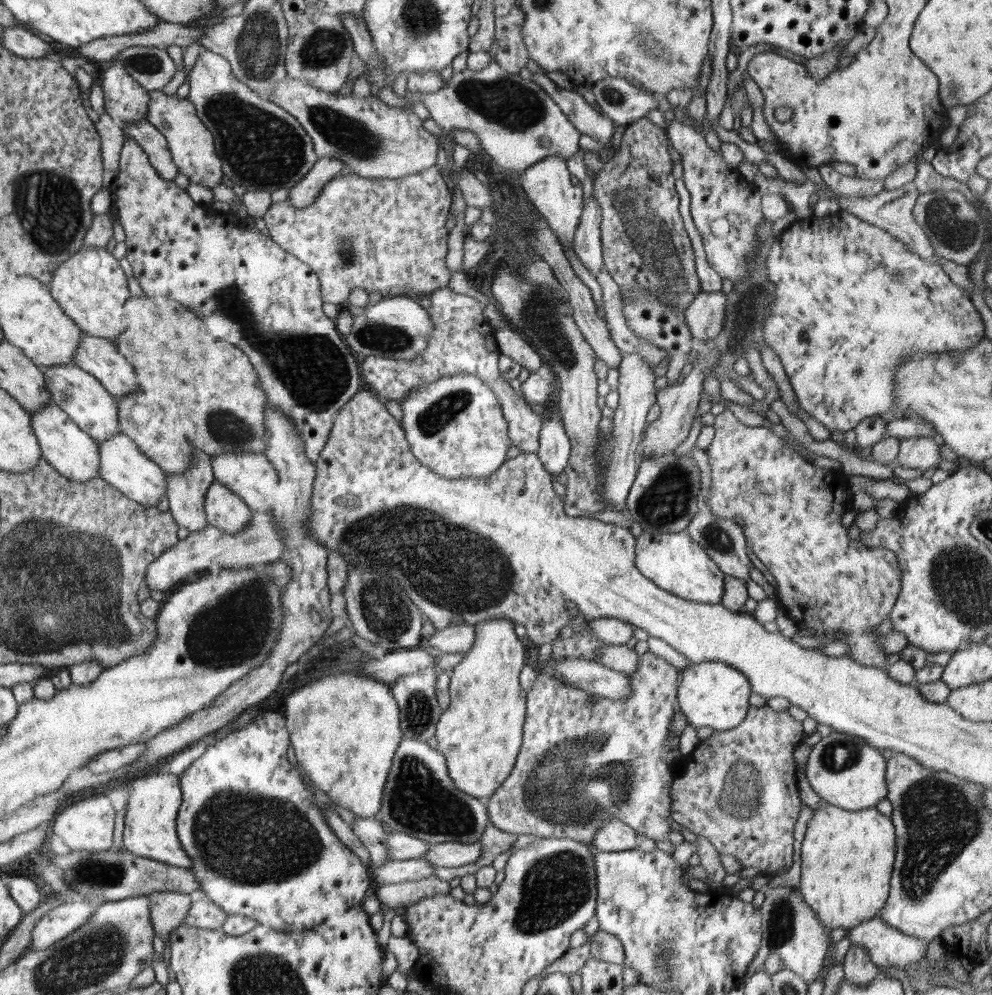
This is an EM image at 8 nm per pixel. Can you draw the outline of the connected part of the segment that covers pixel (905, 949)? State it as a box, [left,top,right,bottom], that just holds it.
[847,916,927,970]

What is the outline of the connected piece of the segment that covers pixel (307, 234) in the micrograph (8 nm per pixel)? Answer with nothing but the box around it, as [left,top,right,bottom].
[263,166,453,305]

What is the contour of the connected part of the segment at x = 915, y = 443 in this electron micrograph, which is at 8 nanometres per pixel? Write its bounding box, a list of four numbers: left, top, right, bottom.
[896,437,940,472]

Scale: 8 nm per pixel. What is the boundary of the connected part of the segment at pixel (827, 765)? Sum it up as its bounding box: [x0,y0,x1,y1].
[805,731,888,811]

